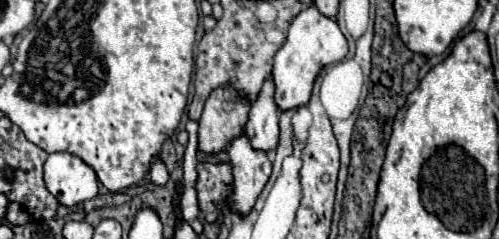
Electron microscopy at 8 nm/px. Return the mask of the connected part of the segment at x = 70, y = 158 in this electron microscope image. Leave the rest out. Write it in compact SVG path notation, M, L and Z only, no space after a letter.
M53 152L45 162L45 184L65 206L91 200L99 192L99 180L93 168L69 152Z

